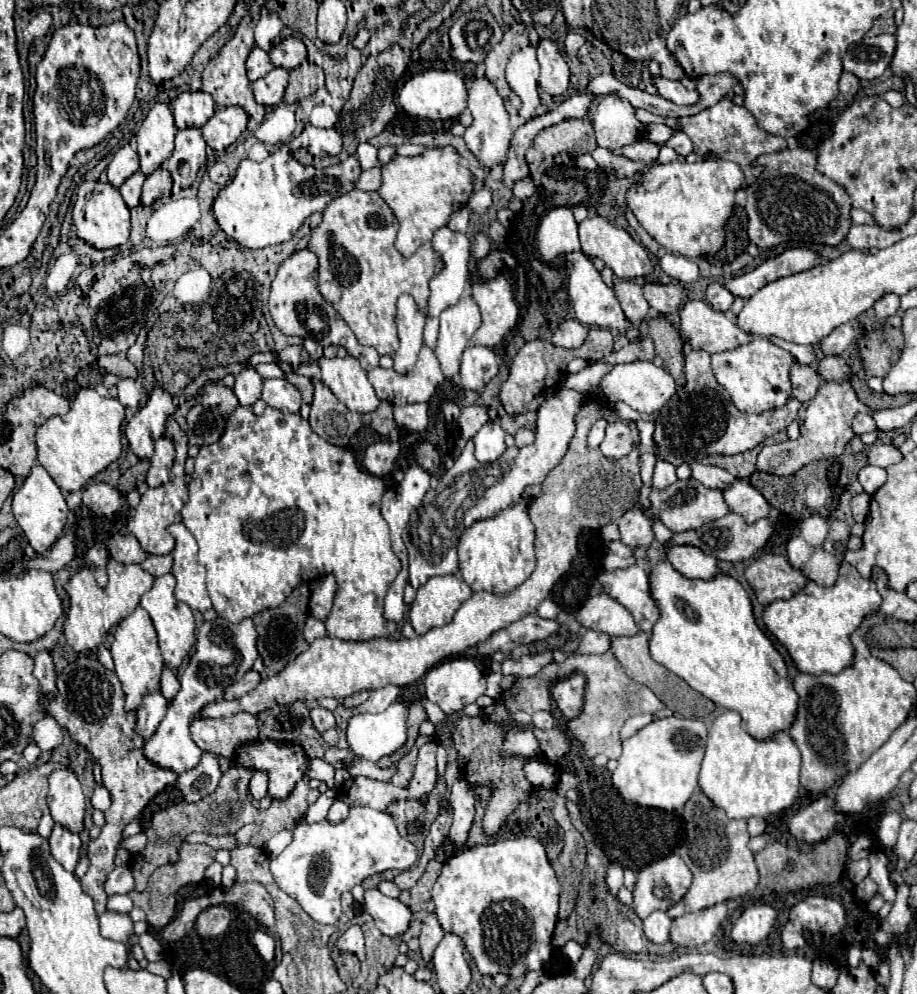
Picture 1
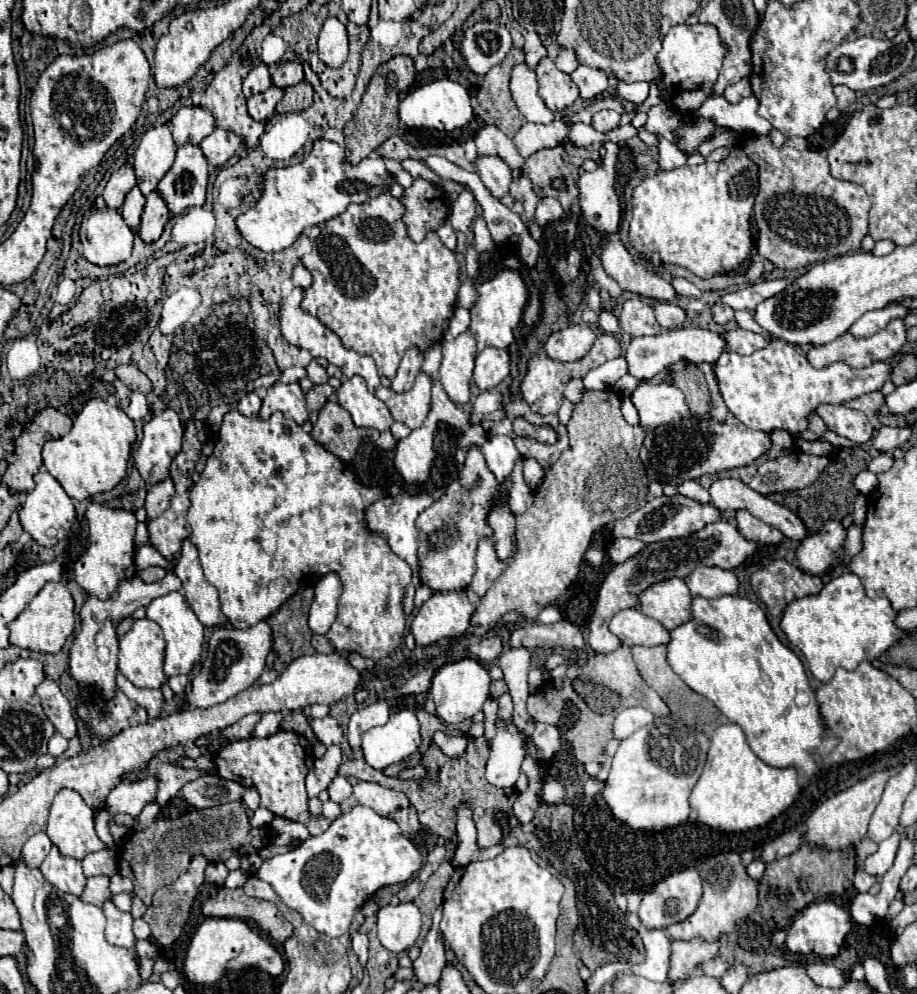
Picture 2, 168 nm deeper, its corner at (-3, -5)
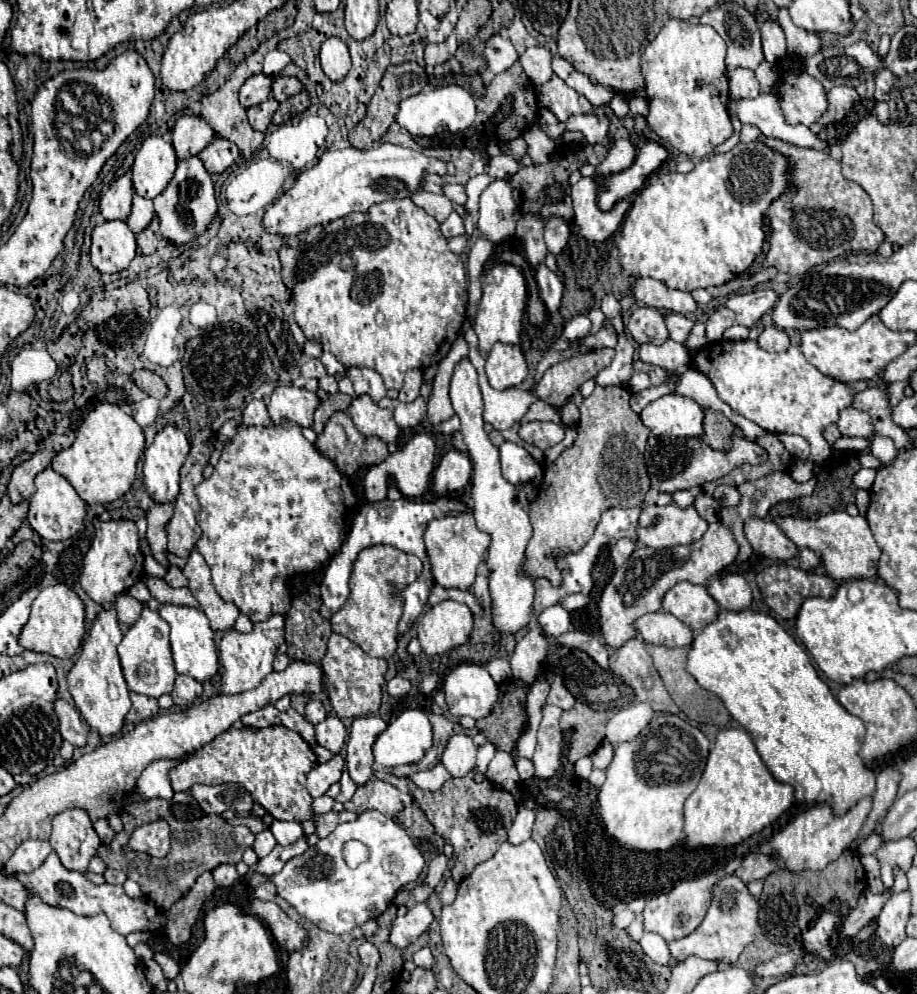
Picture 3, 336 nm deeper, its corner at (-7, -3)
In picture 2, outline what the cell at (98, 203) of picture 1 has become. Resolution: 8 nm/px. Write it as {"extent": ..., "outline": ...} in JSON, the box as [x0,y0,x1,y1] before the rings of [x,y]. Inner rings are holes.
{"extent":[79,208,133,266],"outline":[[[91,208],[79,228],[83,256],[97,266],[125,262],[133,248],[133,230],[115,208]]]}

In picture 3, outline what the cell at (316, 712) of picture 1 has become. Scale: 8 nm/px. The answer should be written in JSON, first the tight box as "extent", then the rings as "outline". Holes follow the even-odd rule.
{"extent":[315,716,347,754],"outline":[[[329,716],[329,718],[325,718],[323,722],[319,722],[315,726],[317,744],[327,748],[333,754],[341,752],[341,748],[345,744],[345,736],[347,736],[347,730],[345,730],[343,722],[337,716]]]}

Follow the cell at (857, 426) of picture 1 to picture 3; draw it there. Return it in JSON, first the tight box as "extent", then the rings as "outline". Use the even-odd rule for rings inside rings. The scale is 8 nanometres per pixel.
{"extent":[839,408,873,438],"outline":[[[845,408],[839,416],[839,432],[843,436],[871,438],[873,436],[871,416],[861,412],[861,410],[855,410],[855,408]]]}

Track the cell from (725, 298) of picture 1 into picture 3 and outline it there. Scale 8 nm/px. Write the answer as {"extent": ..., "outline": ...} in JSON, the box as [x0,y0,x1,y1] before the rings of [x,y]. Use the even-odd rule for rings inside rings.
{"extent":[705,306,735,342],"outline":[[[725,306],[717,308],[705,322],[705,336],[709,342],[715,342],[715,340],[721,340],[723,338],[723,332],[727,328],[731,328],[735,324],[735,314],[731,310],[727,310]]]}

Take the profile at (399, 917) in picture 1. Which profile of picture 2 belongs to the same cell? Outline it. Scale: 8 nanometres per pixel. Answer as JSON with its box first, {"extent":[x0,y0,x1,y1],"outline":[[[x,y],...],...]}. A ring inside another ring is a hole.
{"extent":[377,904,421,952],"outline":[[[387,904],[377,912],[377,934],[391,952],[403,952],[415,944],[421,932],[421,912],[411,904]]]}

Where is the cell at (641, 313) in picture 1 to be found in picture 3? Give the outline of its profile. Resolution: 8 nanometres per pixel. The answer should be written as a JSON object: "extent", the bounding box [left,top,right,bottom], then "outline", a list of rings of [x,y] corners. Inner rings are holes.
{"extent":[627,306,669,346],"outline":[[[643,306],[643,308],[637,308],[635,312],[631,312],[627,330],[631,332],[631,336],[637,344],[649,342],[649,344],[659,346],[669,338],[663,314],[657,308],[649,308],[649,306]]]}

